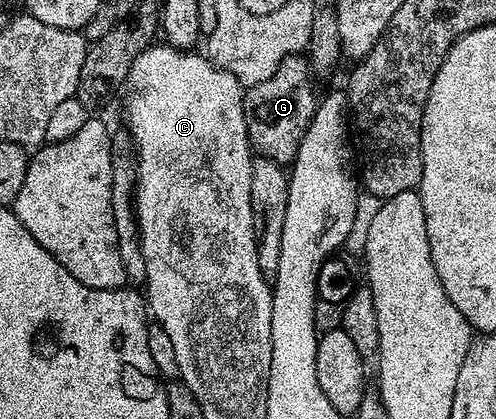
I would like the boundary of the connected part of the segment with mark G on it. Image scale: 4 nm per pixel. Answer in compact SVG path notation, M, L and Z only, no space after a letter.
M305 55L289 56L280 62L276 74L259 84L249 85L245 89L242 97L242 106L244 108L244 118L246 119L246 129L250 139L250 147L259 156L266 156L272 162L283 166L293 165L300 142L304 138L306 128L314 117L316 107L316 95L314 96L314 84L312 81L310 63Z

